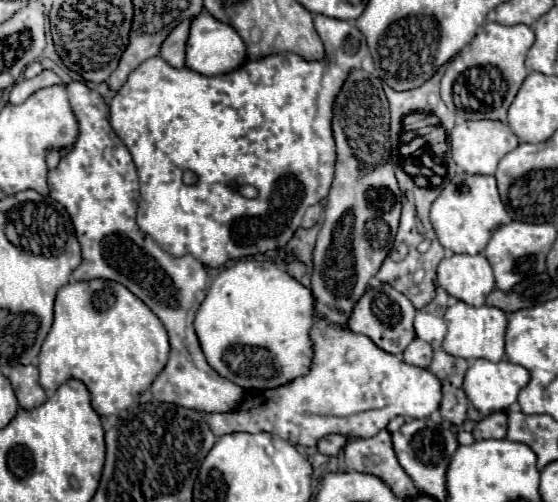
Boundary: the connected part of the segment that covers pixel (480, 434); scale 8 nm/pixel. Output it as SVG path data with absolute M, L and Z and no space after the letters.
M495 412L483 418L479 424L473 428L473 438L475 440L485 440L485 438L505 438L507 434L507 414L505 412Z

